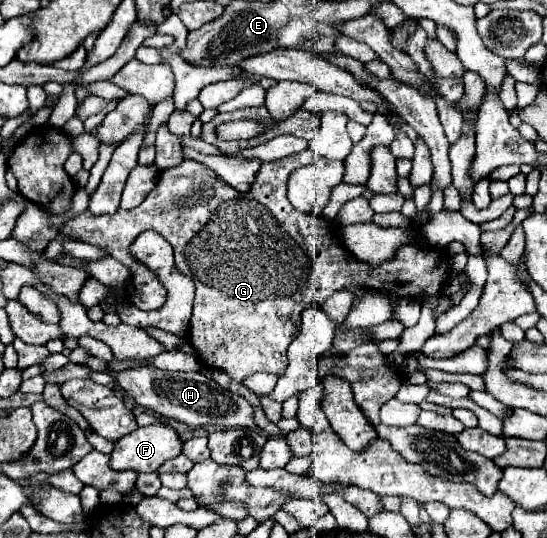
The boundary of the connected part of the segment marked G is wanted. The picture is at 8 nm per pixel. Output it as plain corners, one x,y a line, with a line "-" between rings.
304,150
298,154
292,154
284,160
262,164
256,172
256,180
250,186
248,192
236,192
232,186
222,182
220,176
216,176
208,166
184,160
180,166
172,170
164,170
160,174
158,184
154,190
146,196
146,200
134,208
134,210
116,210
110,216
96,216
92,218
86,212
76,216
74,220
68,220
62,232
72,234
78,240
102,246
108,250
110,256
126,264
132,272
130,286
126,288
126,298
140,310
158,310
166,302
166,290
162,290
162,284
156,278
146,276
146,266
138,262
130,254
130,244
138,238
138,234
146,230
154,230
162,234
174,248
174,266
180,274
188,276
196,284
196,298
194,298
194,310
190,318
190,344
200,354
202,362
210,368
220,368
228,372
234,380
242,382
246,374
254,372
272,372
276,376
282,376
288,358
286,350
290,342
300,332
300,312
312,304
322,304
324,298
332,296
340,288
352,288
354,292
360,292
364,288
374,290
386,290
400,298
418,298
425,300
428,295
436,295
440,292
442,284
450,276
448,258
442,258
436,250
426,246
404,246
396,252
396,256
390,262
384,262
380,266
370,266
360,260
352,260
352,254
346,252
344,246
338,244
335,232
326,228
318,216
296,212
286,196
286,182
288,176
306,164
314,162
314,150

